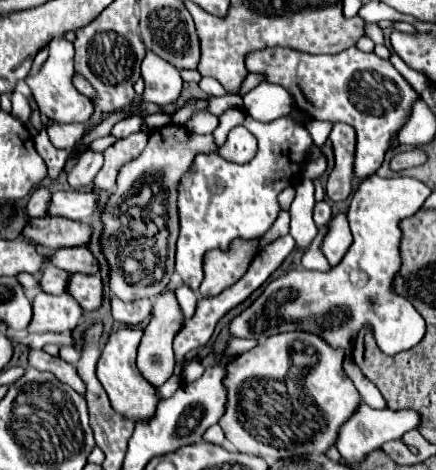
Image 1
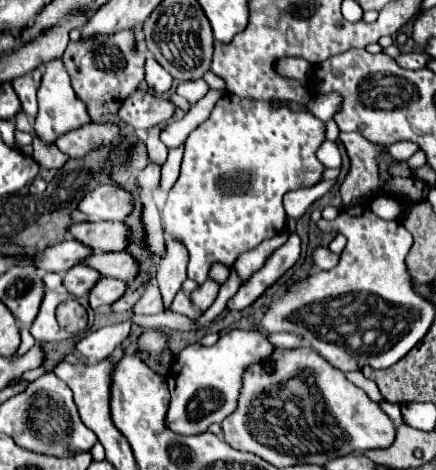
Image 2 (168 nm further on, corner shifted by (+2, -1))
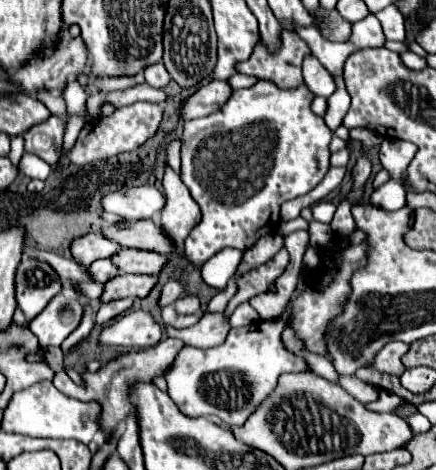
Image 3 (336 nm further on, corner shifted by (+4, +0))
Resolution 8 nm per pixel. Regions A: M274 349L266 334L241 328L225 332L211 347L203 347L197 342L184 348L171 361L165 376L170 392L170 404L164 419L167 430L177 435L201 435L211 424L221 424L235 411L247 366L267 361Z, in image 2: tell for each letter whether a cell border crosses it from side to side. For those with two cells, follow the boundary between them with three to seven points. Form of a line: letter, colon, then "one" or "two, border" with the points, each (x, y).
A: one

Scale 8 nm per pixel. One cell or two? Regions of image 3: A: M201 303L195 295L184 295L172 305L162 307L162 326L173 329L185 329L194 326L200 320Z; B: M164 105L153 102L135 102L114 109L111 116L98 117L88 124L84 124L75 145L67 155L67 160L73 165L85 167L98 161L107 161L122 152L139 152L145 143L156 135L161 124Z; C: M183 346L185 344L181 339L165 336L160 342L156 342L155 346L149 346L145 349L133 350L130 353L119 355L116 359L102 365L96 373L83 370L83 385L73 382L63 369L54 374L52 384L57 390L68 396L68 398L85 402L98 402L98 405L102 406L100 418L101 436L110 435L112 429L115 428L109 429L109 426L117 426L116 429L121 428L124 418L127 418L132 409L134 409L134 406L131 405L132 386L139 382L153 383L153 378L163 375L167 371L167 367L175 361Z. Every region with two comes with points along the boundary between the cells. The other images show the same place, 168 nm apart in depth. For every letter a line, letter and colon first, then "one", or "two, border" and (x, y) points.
A: two, border (172, 305), (181, 314), (200, 314)
B: one
C: one

